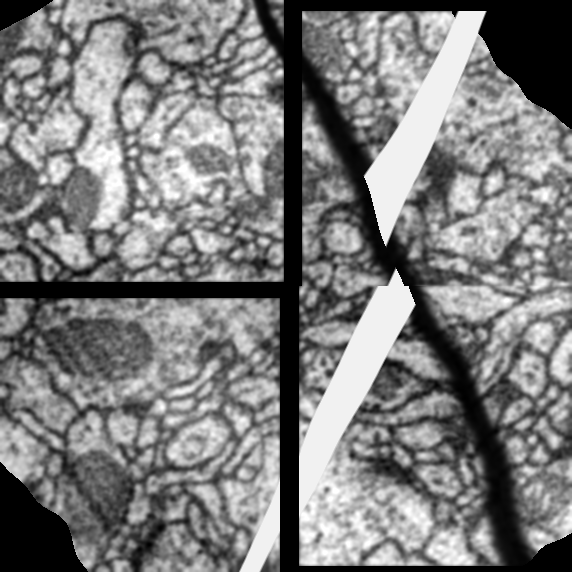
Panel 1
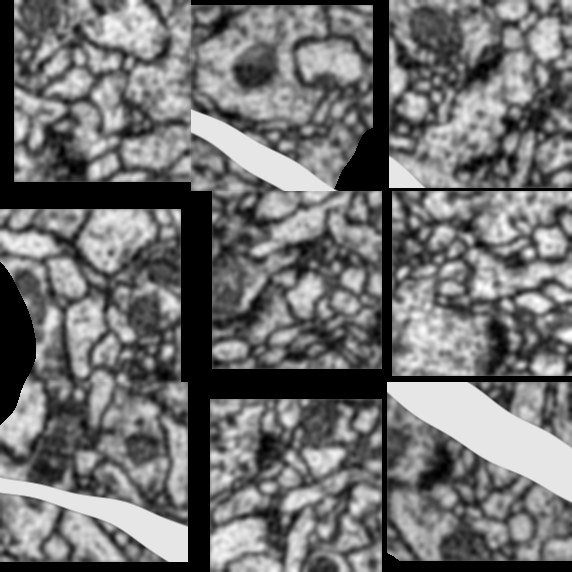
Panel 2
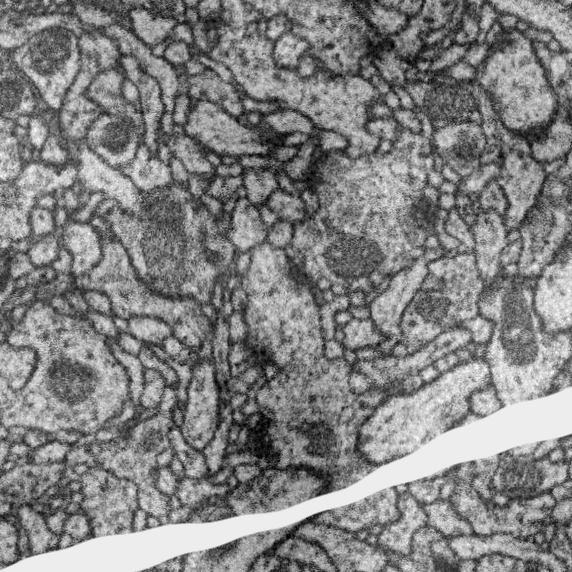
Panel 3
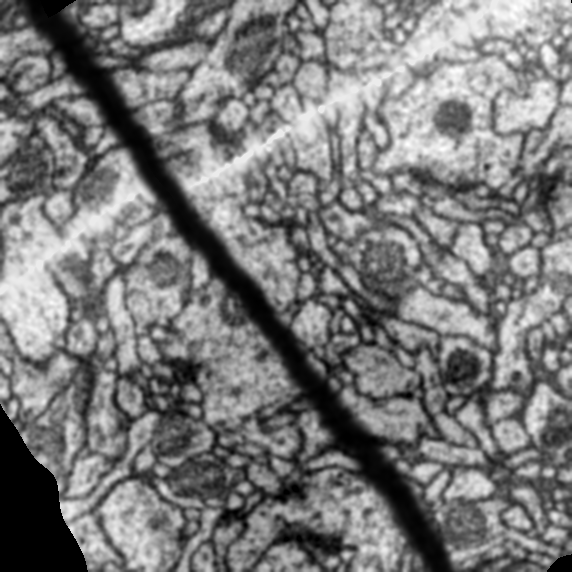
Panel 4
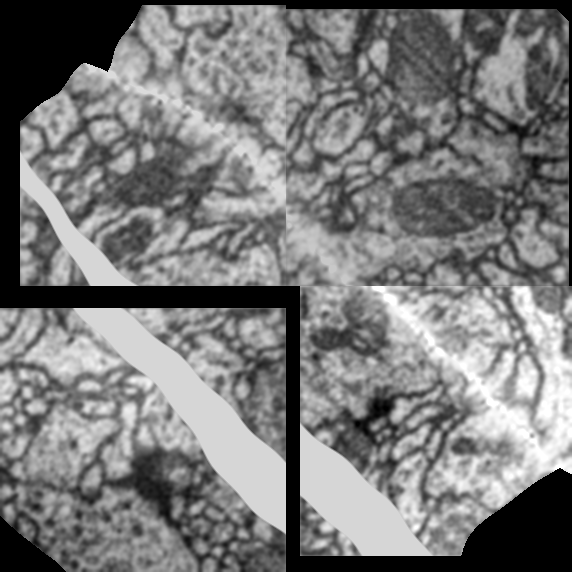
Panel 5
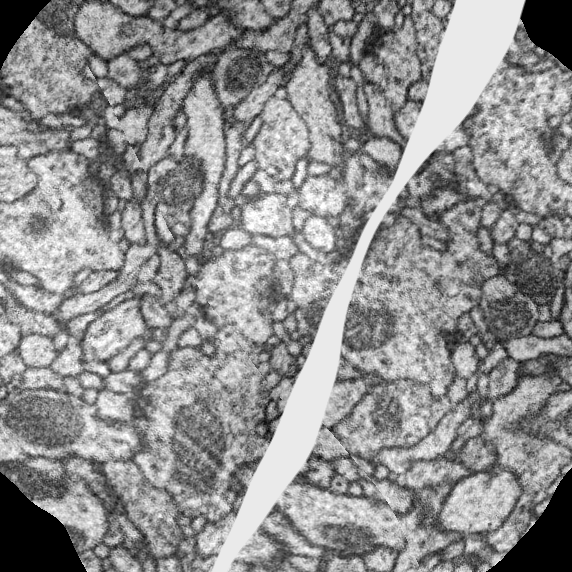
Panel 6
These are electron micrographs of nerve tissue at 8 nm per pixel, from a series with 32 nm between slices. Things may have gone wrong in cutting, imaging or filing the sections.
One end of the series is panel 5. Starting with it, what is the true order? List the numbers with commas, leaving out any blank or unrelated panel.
5, 1, 6, 4, 2, 3

